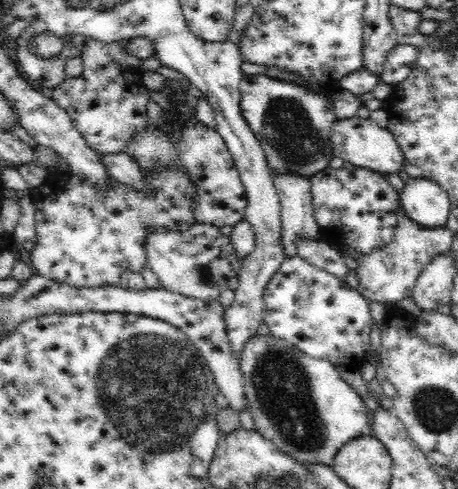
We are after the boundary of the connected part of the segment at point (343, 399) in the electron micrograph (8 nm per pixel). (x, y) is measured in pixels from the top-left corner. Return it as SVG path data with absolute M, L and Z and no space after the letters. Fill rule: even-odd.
M268 334L254 336L239 359L243 392L253 417L254 427L262 436L282 452L301 464L332 466L338 450L354 439L371 435L371 412L368 411L361 394L340 378L335 366L325 359L308 357L296 347Z

